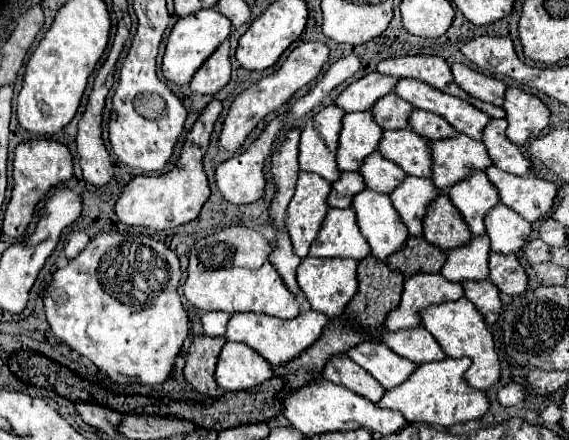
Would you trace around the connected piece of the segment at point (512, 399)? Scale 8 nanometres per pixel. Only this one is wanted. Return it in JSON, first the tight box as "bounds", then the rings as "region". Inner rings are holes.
{"bounds":[498,383,526,405],"region":[[[510,383],[498,391],[498,401],[502,405],[518,405],[526,397],[526,387],[520,383]]]}

